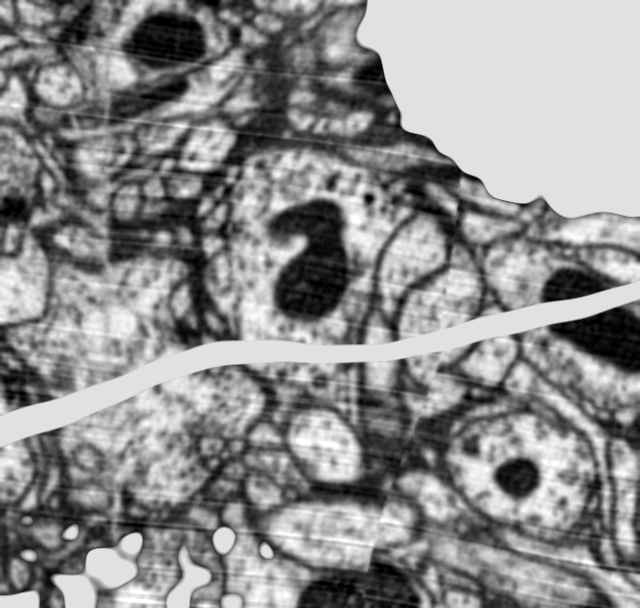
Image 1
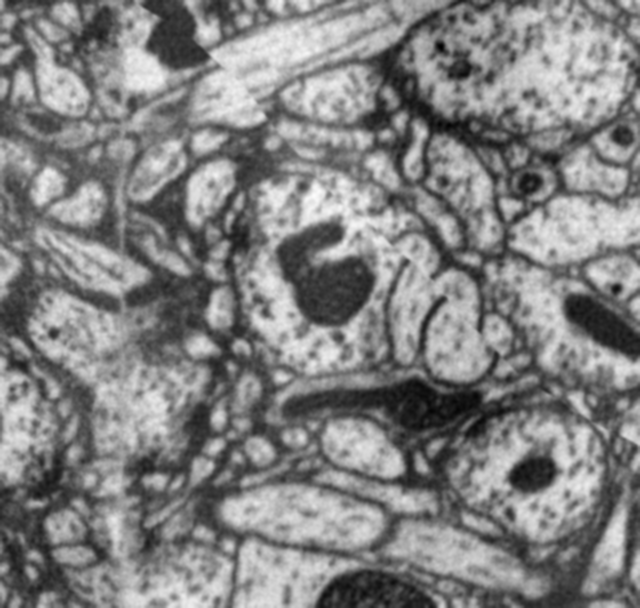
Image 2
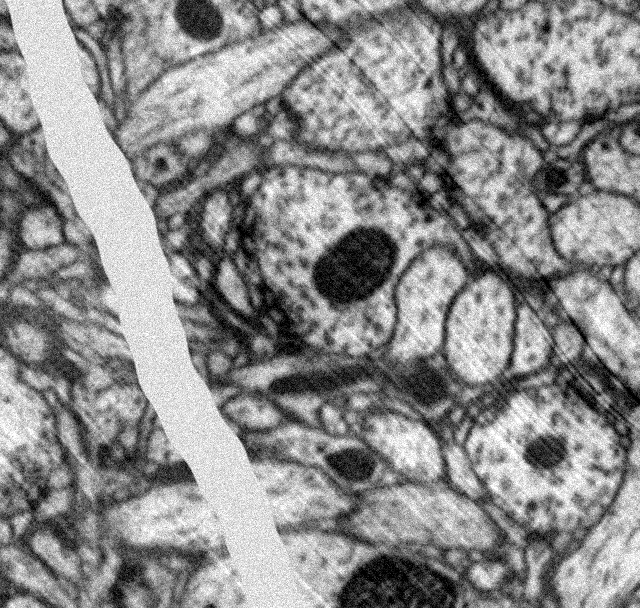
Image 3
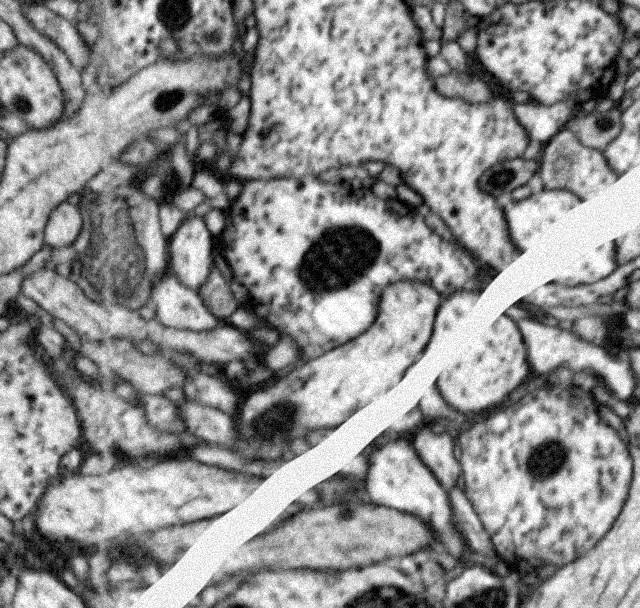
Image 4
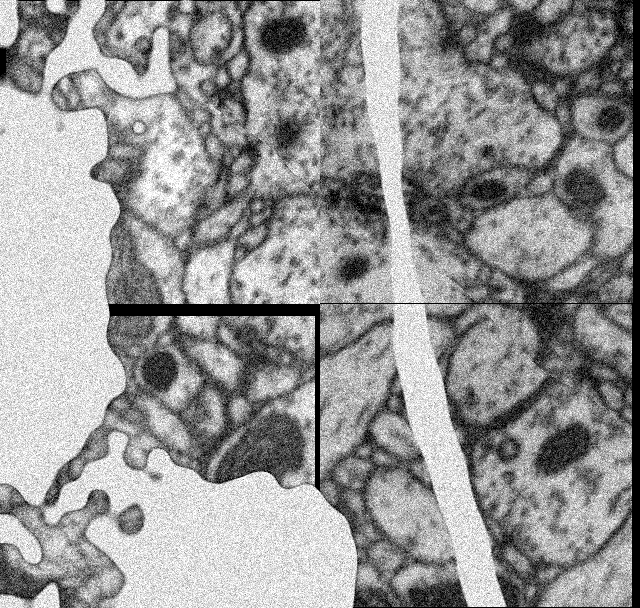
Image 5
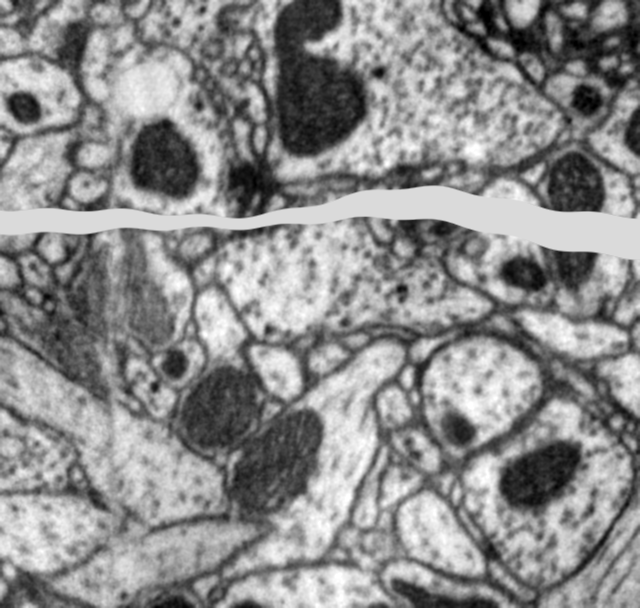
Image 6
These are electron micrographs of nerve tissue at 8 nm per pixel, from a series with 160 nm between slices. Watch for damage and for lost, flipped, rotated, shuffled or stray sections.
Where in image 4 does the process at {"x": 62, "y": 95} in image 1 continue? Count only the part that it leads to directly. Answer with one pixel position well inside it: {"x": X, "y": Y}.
{"x": 24, "y": 85}

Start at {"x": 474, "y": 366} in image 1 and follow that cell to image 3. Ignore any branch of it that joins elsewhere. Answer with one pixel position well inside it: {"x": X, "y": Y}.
{"x": 534, "y": 343}

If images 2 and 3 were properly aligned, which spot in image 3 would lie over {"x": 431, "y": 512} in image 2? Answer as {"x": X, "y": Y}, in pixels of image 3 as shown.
{"x": 445, "y": 494}

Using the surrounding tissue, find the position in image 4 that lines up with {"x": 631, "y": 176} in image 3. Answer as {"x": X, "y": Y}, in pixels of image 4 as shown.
{"x": 591, "y": 172}

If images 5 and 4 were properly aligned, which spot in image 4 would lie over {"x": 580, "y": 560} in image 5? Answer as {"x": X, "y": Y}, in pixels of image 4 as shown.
{"x": 568, "y": 570}

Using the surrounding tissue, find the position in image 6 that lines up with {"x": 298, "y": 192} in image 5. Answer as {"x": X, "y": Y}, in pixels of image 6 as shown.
{"x": 289, "y": 176}

